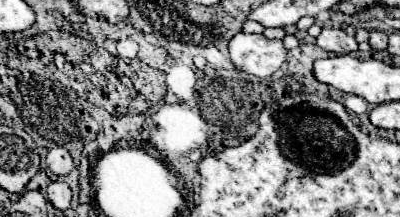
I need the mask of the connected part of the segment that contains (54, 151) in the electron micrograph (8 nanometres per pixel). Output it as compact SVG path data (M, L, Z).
M55 146L47 152L47 166L51 172L55 172L57 176L63 176L67 172L73 170L73 158L67 152L67 148L63 146Z

